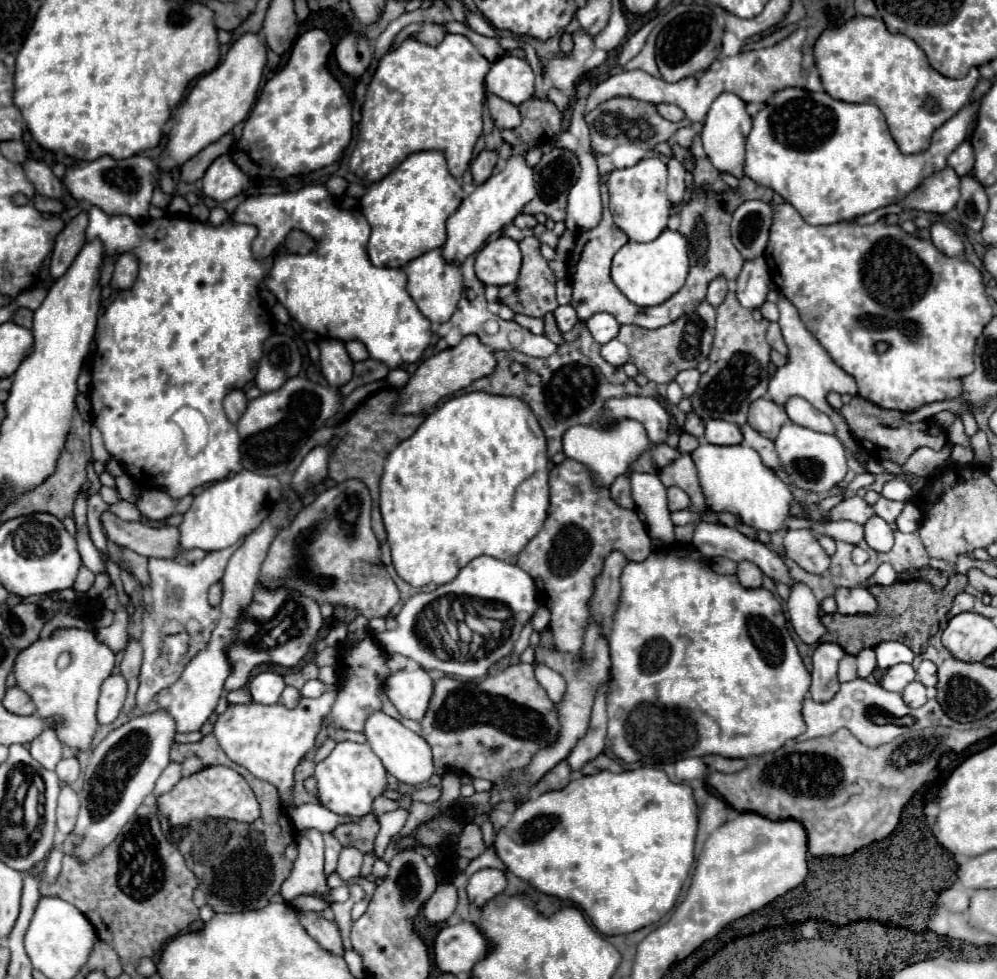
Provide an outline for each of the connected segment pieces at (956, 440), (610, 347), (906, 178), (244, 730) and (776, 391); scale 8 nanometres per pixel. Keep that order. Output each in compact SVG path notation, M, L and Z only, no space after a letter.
M959 415L955 417L953 425L949 427L949 441L951 441L953 445L963 445L963 447L971 447L969 439L967 439L967 437L965 437L965 433L963 433L963 421L961 421L961 417L959 417Z
M611 339L609 343L605 343L601 347L601 357L613 367L621 367L621 365L625 365L629 361L627 347L621 341L617 341L617 339Z
M783 89L753 117L753 129L747 137L745 175L755 183L771 187L787 203L791 203L809 225L829 225L837 221L851 221L859 215L871 213L903 199L905 193L915 189L927 175L947 165L947 157L965 141L967 129L973 123L981 101L975 99L965 105L955 117L943 123L931 141L931 147L917 155L903 155L895 145L885 117L877 105L845 103L829 97L827 93L811 93L805 89Z
M327 691L317 699L303 697L295 709L287 709L281 703L277 705L229 705L223 715L217 717L213 725L213 737L227 753L231 761L245 767L257 779L269 781L279 789L279 797L285 805L293 805L293 771L303 755L315 745L315 737L321 725L327 723L329 707L333 707L335 691Z
M771 283L771 289L779 295L779 301L777 301L777 307L779 307L779 327L783 331L783 337L785 337L785 343L789 347L789 357L787 357L787 363L783 367L777 369L775 377L769 381L769 391L767 391L767 397L773 399L777 405L783 405L789 397L803 397L807 399L815 409L823 411L827 414L831 420L833 420L836 427L836 436L842 442L848 453L853 456L864 468L866 468L866 462L862 462L857 457L858 444L849 430L848 425L843 420L838 412L836 412L827 402L827 393L829 391L837 391L837 393L849 393L851 397L857 395L857 383L855 379L845 373L841 367L837 367L833 363L833 359L829 357L829 353L821 347L821 343L807 331L807 327L803 325L797 309L793 307L793 303L781 295L781 291L777 289L775 283Z

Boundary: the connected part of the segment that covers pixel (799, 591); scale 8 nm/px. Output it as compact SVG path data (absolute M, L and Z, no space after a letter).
M805 583L791 585L787 611L789 611L789 619L793 623L795 633L805 643L819 643L821 635L825 633L825 627L819 621L819 603L813 591Z

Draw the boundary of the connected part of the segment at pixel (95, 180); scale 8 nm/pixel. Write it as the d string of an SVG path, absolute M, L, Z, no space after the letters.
M103 155L95 161L77 161L65 173L65 185L75 199L87 201L103 209L107 215L129 215L135 221L149 219L147 209L157 183L159 183L159 167L153 159L145 155L135 155L121 161Z

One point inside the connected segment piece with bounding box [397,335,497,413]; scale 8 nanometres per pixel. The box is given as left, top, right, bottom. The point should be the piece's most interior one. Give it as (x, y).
(455, 368)

